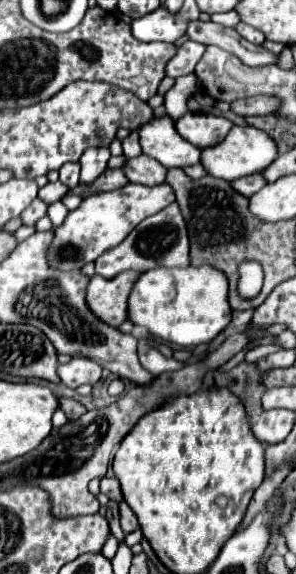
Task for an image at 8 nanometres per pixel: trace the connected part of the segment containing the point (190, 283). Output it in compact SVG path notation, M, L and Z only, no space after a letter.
M210 267L152 269L142 273L130 291L128 319L138 327L146 327L154 339L174 345L196 347L210 343L232 317L226 291L226 275Z

